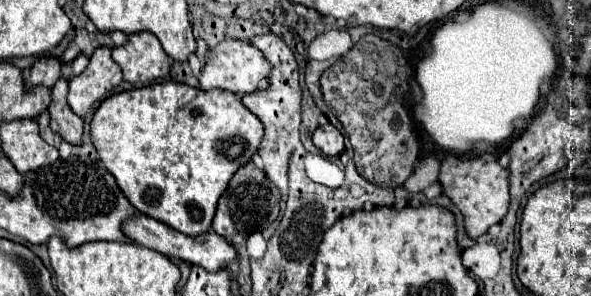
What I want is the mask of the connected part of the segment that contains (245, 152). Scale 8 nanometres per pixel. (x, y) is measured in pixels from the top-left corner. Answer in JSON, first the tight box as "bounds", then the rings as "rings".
{"bounds":[91,81,263,235],"rings":[[[163,81],[105,99],[93,115],[91,139],[101,161],[115,175],[117,185],[139,213],[185,235],[203,235],[211,229],[219,195],[223,195],[235,171],[247,165],[257,153],[263,141],[263,123],[259,123],[235,93],[201,91],[185,83]]]}

